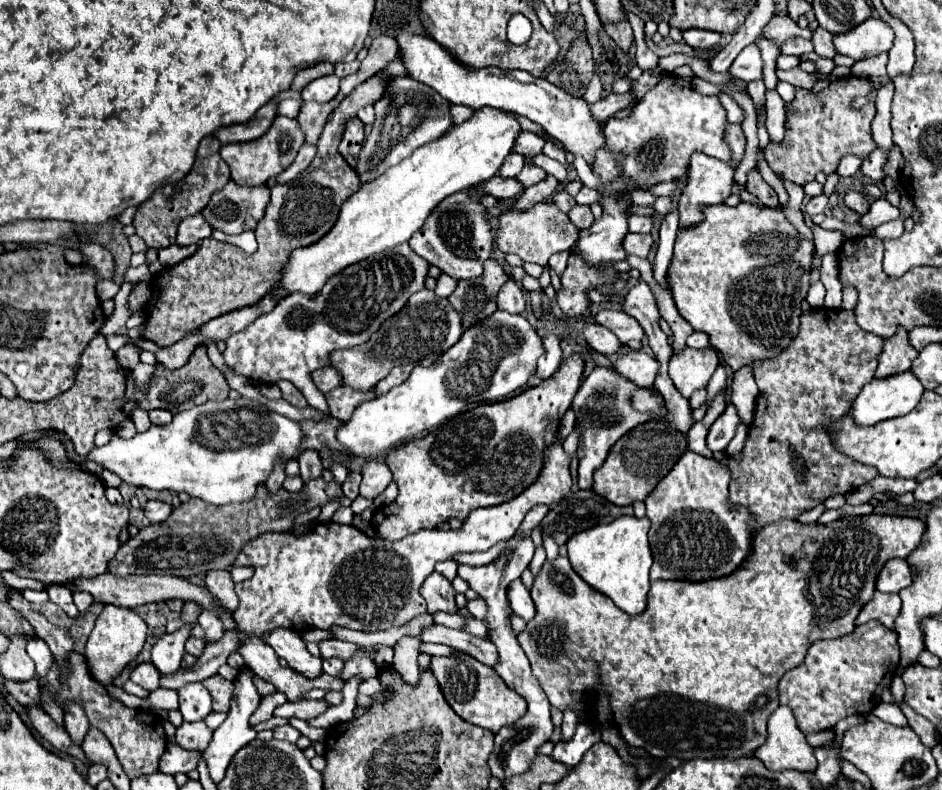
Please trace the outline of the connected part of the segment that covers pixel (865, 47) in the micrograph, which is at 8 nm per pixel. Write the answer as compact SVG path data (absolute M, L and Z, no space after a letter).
M868 18L858 28L834 36L834 46L838 54L850 56L854 60L864 60L888 52L894 44L894 32L882 18Z

